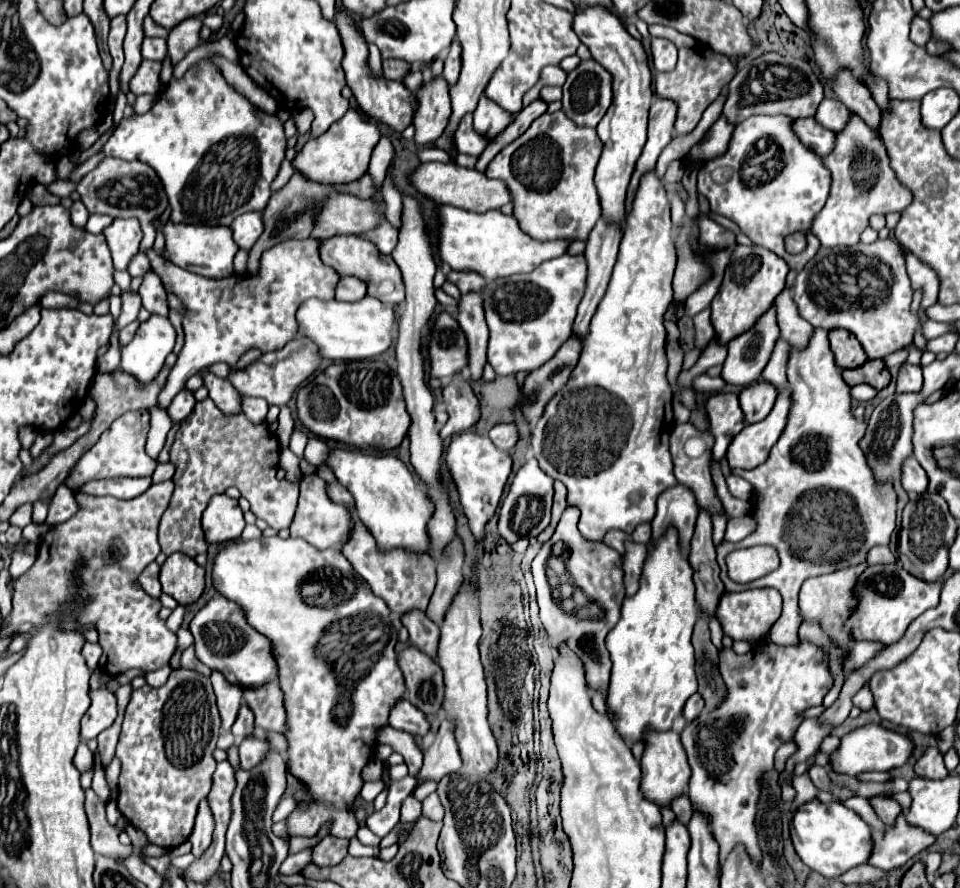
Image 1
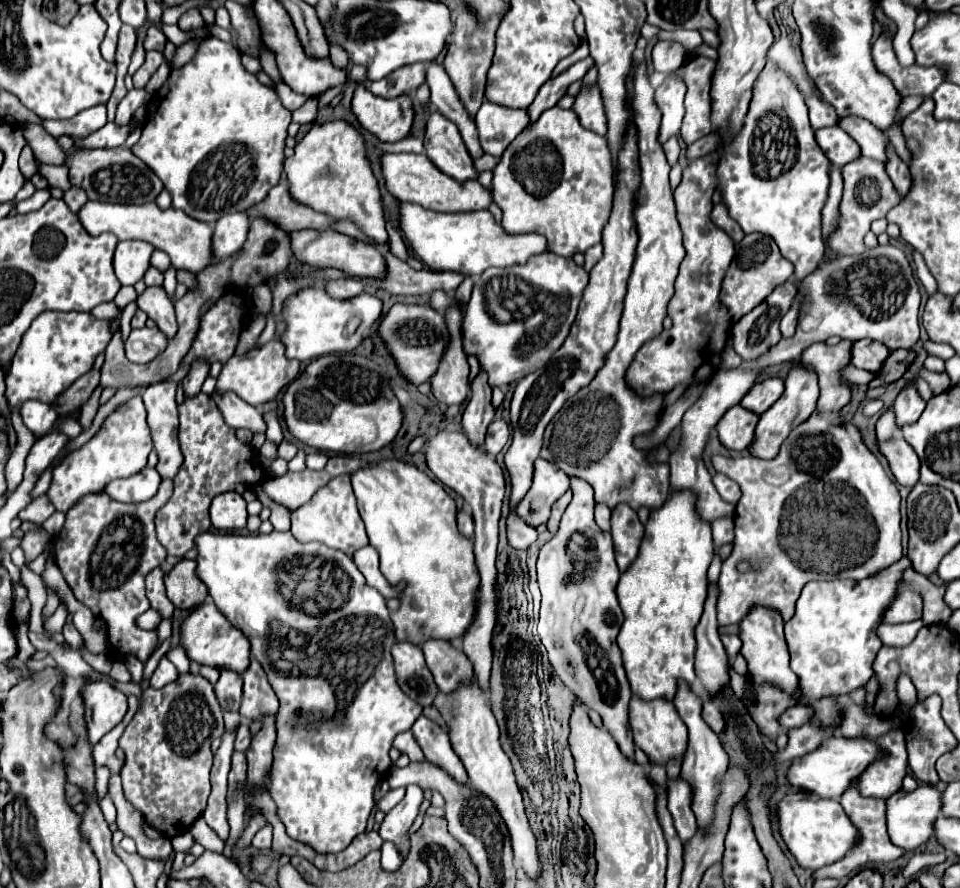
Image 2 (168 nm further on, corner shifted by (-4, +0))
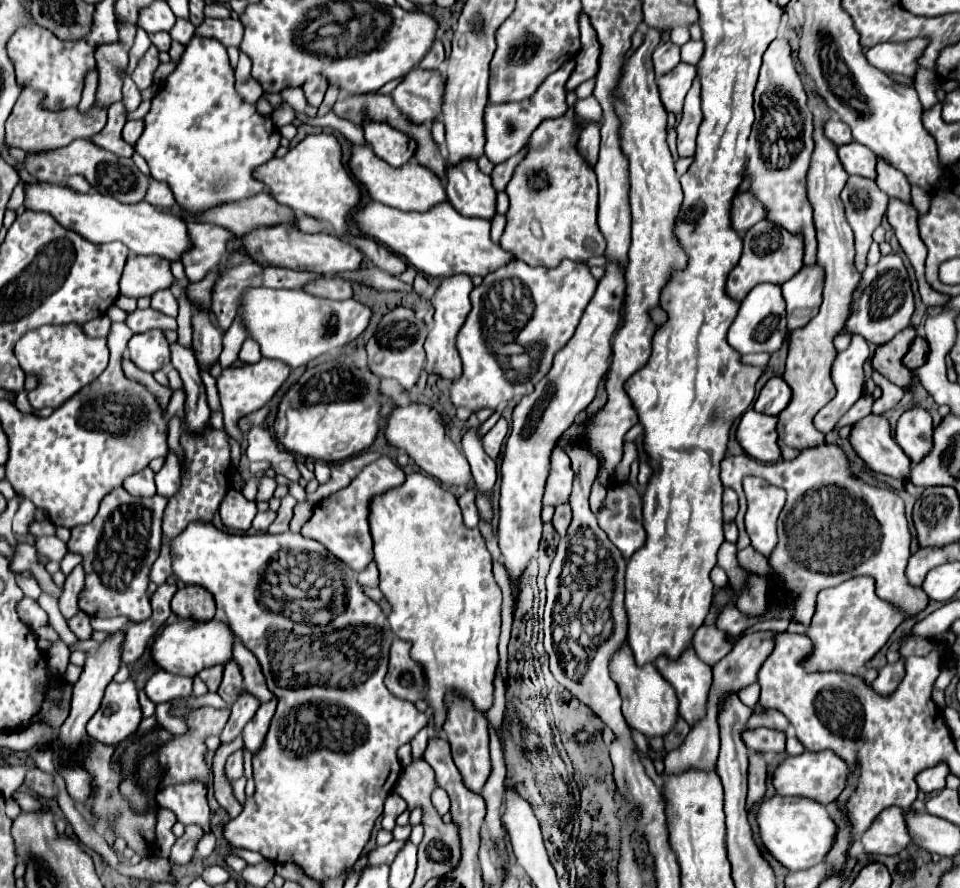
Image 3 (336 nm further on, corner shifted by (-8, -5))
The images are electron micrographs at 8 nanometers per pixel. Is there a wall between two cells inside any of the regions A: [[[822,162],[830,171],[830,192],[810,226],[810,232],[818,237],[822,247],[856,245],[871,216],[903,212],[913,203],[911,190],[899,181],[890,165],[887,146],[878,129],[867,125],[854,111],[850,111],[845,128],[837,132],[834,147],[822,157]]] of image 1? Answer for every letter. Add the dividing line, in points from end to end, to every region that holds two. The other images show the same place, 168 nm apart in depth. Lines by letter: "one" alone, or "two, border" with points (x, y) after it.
A: one

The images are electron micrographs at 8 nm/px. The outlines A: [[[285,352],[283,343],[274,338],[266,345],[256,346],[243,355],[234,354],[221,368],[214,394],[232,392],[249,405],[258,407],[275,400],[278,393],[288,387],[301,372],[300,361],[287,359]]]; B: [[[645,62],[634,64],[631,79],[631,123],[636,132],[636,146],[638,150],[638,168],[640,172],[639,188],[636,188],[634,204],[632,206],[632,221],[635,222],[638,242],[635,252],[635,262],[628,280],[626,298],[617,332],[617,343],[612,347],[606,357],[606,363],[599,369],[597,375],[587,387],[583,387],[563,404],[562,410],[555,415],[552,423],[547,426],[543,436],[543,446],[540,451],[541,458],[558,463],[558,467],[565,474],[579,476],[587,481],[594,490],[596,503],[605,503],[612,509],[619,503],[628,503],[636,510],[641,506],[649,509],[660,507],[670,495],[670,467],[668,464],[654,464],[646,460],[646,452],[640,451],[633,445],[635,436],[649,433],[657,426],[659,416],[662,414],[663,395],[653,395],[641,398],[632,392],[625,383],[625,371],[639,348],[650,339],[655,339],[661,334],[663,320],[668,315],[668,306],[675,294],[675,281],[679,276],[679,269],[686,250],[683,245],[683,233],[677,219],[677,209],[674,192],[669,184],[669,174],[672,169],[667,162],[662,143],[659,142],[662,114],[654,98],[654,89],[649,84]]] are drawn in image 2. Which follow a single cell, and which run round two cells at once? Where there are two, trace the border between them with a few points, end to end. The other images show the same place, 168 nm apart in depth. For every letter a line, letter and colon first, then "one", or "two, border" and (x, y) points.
A: one
B: one

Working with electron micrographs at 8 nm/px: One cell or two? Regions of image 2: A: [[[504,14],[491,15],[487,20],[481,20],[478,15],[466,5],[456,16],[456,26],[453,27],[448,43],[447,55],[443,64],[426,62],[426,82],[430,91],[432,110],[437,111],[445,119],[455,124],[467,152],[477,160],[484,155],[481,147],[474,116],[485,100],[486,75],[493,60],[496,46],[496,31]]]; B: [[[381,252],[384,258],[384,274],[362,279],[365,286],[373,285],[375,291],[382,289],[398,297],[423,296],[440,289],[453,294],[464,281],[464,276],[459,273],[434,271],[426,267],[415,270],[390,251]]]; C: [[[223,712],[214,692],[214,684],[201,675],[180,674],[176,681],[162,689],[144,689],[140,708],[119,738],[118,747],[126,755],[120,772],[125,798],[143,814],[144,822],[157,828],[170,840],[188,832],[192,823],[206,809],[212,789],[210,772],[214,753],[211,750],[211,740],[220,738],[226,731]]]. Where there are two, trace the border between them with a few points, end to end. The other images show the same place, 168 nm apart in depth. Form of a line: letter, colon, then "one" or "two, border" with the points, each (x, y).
A: two, border (442, 65), (463, 108), (472, 117)
B: one
C: one

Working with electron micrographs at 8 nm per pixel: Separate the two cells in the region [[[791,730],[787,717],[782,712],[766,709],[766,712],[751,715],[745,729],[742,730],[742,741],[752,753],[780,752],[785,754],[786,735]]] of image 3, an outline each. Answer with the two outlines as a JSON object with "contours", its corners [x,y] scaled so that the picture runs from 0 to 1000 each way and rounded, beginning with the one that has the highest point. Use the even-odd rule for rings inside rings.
{"contours":[[[[798,798],[798,802],[796,803],[782,805],[777,819],[797,819],[802,820],[802,822],[809,822],[819,827],[822,827],[824,822],[821,809],[818,807],[815,802],[810,802],[806,798]]],[[[776,819],[773,822],[773,834],[777,842],[783,848],[795,848],[796,851],[801,850],[800,847],[813,847],[818,849],[819,825],[802,822],[802,820]]]]}

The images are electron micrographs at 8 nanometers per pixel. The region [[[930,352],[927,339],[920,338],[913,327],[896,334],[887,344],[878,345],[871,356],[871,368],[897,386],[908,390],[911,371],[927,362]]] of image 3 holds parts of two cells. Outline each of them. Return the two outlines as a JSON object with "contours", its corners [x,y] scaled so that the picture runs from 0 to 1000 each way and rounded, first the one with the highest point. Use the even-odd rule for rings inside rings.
{"contours":[[[[947,368],[924,387],[915,389],[906,403],[907,414],[930,432],[946,439],[950,430],[949,418],[941,413],[940,404],[955,378],[953,369]]],[[[955,378],[949,389],[946,396],[941,400],[941,413],[951,418],[966,408],[967,398],[969,396],[966,382]]]]}

